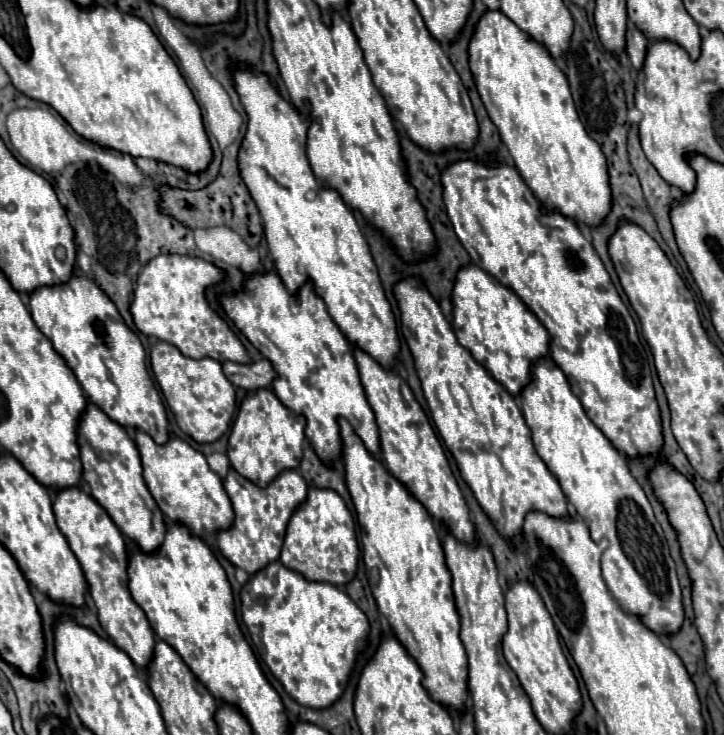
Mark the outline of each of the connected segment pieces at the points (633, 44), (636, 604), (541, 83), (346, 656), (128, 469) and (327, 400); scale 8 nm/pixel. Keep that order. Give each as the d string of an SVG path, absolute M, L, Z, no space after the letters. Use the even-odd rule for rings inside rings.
M630 22L626 32L626 52L630 56L630 62L636 70L644 66L644 52L648 48L648 38Z
M542 358L540 362L534 364L532 378L534 380L524 388L520 402L538 456L544 460L548 470L556 476L560 488L564 490L568 502L574 506L576 514L588 524L592 540L596 544L606 542L606 548L602 550L602 574L612 598L620 604L624 612L636 616L648 630L656 632L664 642L668 642L670 636L674 636L684 622L682 590L678 584L676 564L670 556L664 532L654 518L652 506L644 490L640 488L636 478L628 472L626 458L610 444L610 440L586 416L578 396L570 390L566 376L550 358Z
M488 10L476 26L470 42L470 70L478 94L486 106L490 120L498 126L520 176L532 188L532 194L544 204L544 212L560 212L570 220L582 222L588 228L600 226L612 208L612 190L608 188L608 164L596 140L592 140L578 118L570 86L558 64L538 42L530 40L502 12Z
M272 562L264 570L254 574L242 588L240 598L242 618L250 630L252 642L262 642L262 660L282 682L284 690L306 708L320 710L332 706L342 696L350 680L358 652L362 650L364 642L368 644L370 624L366 614L352 602L352 598L344 590L326 582L308 582L304 576L294 570L288 570L280 562Z
M88 404L86 412L82 414L78 436L84 482L88 484L92 498L108 512L112 522L128 538L130 544L144 548L144 552L160 548L160 544L164 542L166 522L142 478L140 454L134 440L124 428L120 428L120 424L108 420L108 416L104 416L104 412L100 412L100 408L96 408L94 404Z
M262 272L246 282L244 292L222 296L220 302L236 328L272 362L278 372L272 390L288 410L306 418L306 438L324 464L332 464L342 454L338 418L346 418L352 424L368 452L374 456L380 454L378 426L364 396L354 348L326 312L312 282L306 282L298 294L290 294L276 272Z

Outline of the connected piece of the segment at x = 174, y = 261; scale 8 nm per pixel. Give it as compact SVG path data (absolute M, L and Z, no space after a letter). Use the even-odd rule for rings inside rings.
M160 254L152 258L136 280L136 290L130 304L136 328L146 336L154 336L176 346L188 358L198 360L208 356L218 362L252 362L240 338L206 300L206 290L220 282L224 282L224 270L202 258L178 254Z

